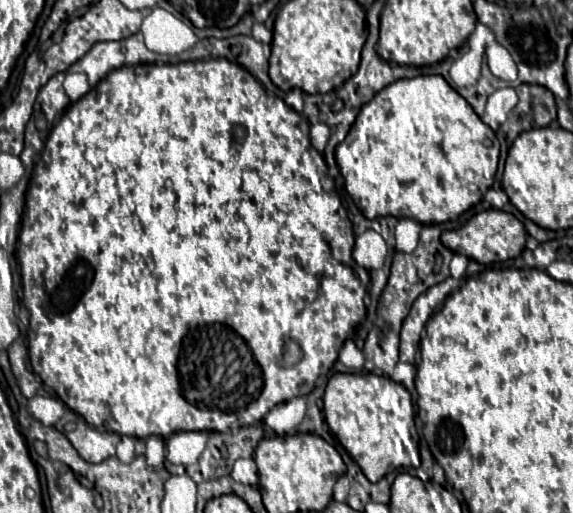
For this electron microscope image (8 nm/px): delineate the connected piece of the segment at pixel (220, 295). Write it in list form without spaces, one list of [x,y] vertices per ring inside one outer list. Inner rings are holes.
[[[226,58],[124,66],[110,72],[84,98],[64,110],[46,140],[28,188],[16,256],[22,274],[24,306],[30,312],[28,350],[32,368],[70,410],[80,412],[90,426],[104,426],[108,432],[130,438],[170,436],[182,430],[226,432],[232,426],[258,424],[276,404],[288,402],[300,394],[310,394],[316,380],[330,372],[338,360],[340,348],[354,338],[356,328],[366,318],[364,296],[370,276],[368,270],[358,266],[352,258],[352,222],[328,176],[322,154],[312,148],[308,138],[310,124],[306,116],[294,112],[282,98],[268,96],[250,72]],[[50,244],[56,244],[56,262],[50,262]],[[274,310],[280,312],[278,322],[284,339],[298,340],[304,352],[304,358],[294,368],[262,364],[266,362],[262,332],[258,332],[258,336],[248,332],[248,322],[262,324]]]

